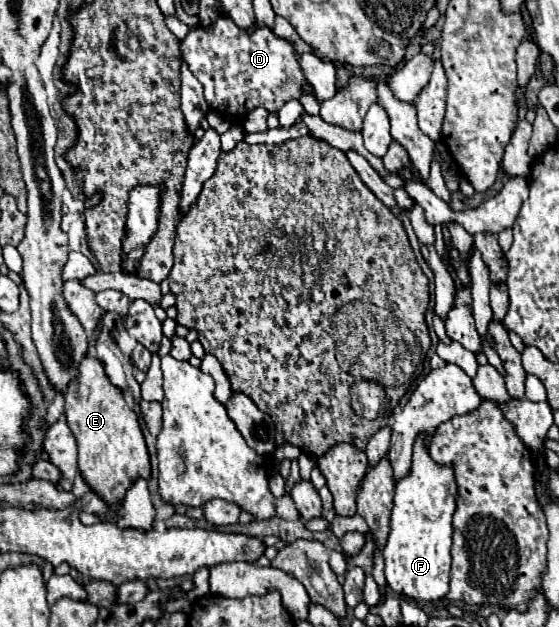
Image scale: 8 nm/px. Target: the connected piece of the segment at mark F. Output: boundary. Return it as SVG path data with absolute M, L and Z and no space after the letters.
M419 437L413 449L413 469L409 477L395 483L395 499L391 511L391 531L383 551L387 585L395 593L413 597L415 601L437 603L449 593L451 569L451 517L455 509L457 483L453 469L437 465Z

